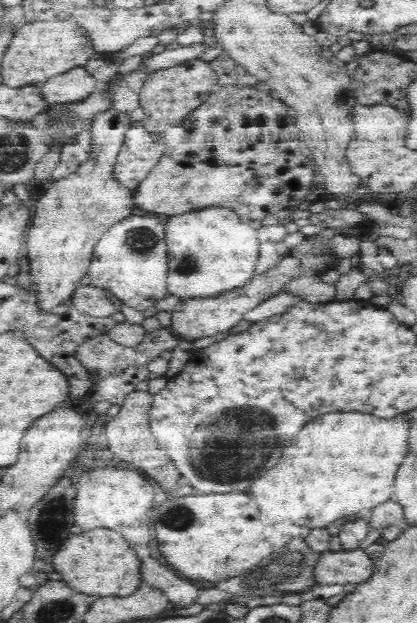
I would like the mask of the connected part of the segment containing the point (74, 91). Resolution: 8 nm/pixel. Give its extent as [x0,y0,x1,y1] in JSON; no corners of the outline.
[38,67,98,104]

